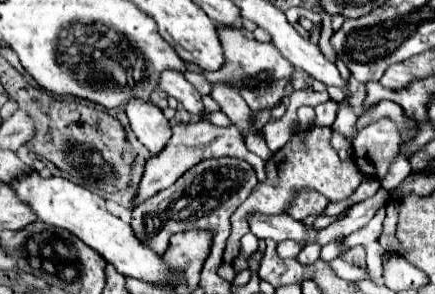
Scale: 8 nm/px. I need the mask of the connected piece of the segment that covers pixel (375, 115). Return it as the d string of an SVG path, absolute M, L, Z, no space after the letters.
M381 101L381 103L377 103L369 113L361 115L361 117L357 119L357 125L355 125L355 127L357 127L357 131L361 131L361 129L363 129L363 127L367 127L369 123L379 121L379 119L383 119L383 117L393 119L393 121L397 123L397 127L399 127L399 129L405 129L405 125L407 125L407 121L401 121L401 117L403 117L401 107L393 105L391 101Z

